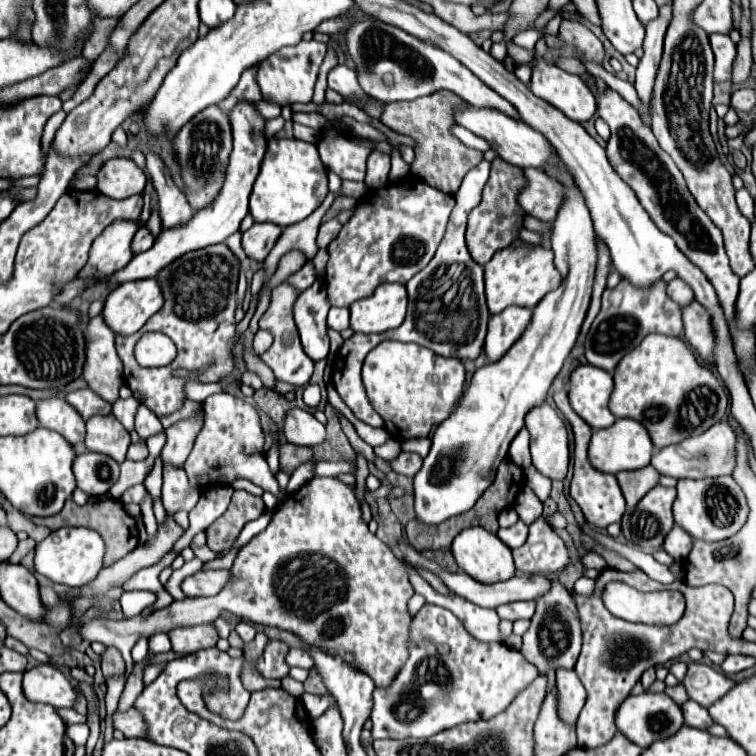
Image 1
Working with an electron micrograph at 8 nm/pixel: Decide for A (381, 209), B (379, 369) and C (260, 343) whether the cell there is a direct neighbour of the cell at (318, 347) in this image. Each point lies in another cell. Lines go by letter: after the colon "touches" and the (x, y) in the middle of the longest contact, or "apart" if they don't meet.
A: touches (326, 293)
B: apart
C: apart

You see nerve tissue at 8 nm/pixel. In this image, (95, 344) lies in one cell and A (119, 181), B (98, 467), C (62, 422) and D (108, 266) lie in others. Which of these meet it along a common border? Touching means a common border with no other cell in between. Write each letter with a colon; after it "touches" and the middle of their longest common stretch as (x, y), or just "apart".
A: apart
B: apart
C: apart
D: apart

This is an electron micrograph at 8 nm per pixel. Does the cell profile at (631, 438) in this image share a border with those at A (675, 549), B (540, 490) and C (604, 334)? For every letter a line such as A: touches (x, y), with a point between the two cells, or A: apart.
A: apart
B: apart
C: apart

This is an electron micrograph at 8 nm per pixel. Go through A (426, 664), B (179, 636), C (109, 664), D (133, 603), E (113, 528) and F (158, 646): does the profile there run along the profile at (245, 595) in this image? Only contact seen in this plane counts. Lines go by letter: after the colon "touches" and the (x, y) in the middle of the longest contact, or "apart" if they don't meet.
A: touches (404, 661)
B: touches (189, 625)
C: touches (120, 654)
D: touches (132, 616)
E: apart
F: touches (158, 632)

